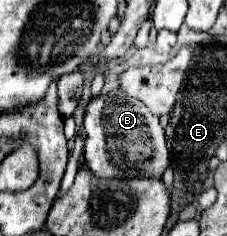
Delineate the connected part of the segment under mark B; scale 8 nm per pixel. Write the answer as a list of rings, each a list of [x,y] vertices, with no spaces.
[[[123,91],[93,97],[85,111],[85,165],[95,177],[161,177],[169,165],[165,131],[147,105]]]

